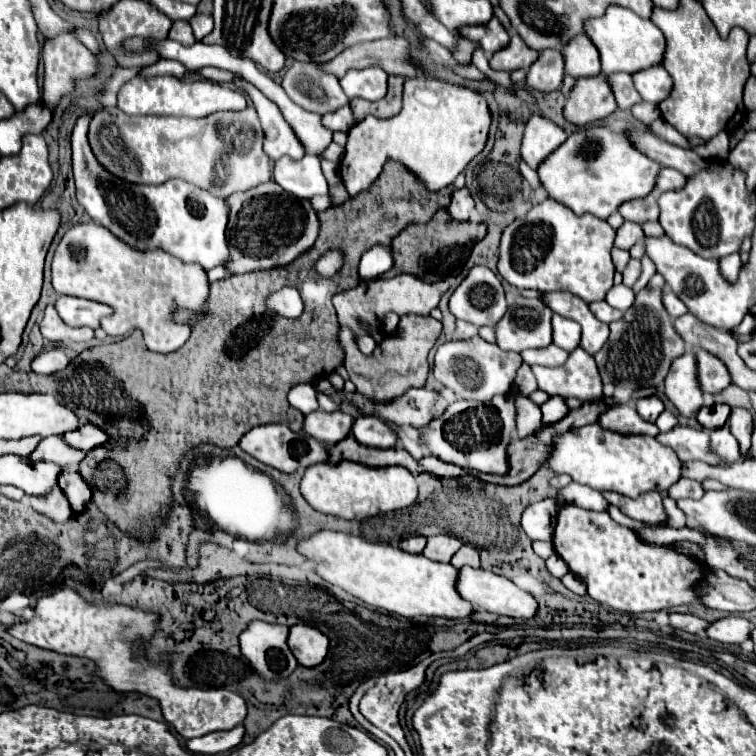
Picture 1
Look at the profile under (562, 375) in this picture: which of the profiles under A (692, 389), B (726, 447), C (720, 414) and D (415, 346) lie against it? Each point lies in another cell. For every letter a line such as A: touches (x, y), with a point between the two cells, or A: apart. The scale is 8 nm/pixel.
A: apart
B: apart
C: apart
D: apart

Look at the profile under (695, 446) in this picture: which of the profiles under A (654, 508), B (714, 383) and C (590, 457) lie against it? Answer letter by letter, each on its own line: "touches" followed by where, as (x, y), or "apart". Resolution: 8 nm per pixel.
A: apart
B: apart
C: touches (669, 447)

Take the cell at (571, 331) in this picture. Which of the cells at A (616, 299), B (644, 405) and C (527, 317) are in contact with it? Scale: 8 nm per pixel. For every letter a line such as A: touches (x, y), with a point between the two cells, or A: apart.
A: apart
B: apart
C: touches (551, 327)

